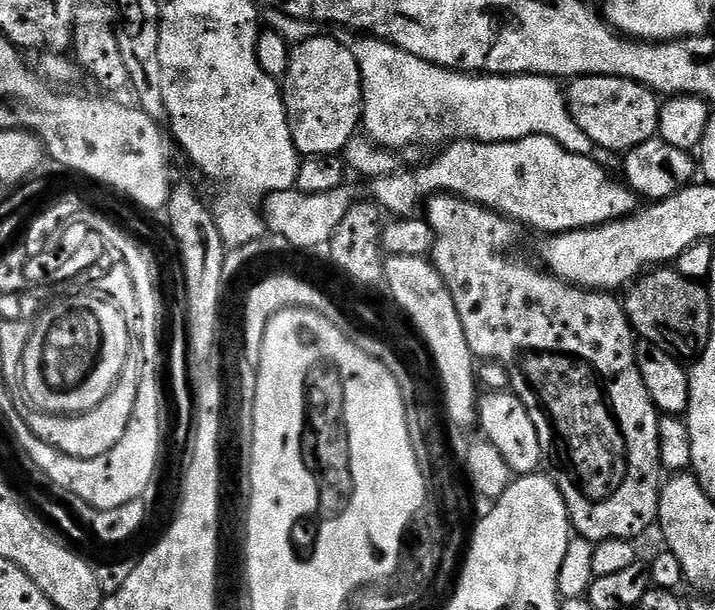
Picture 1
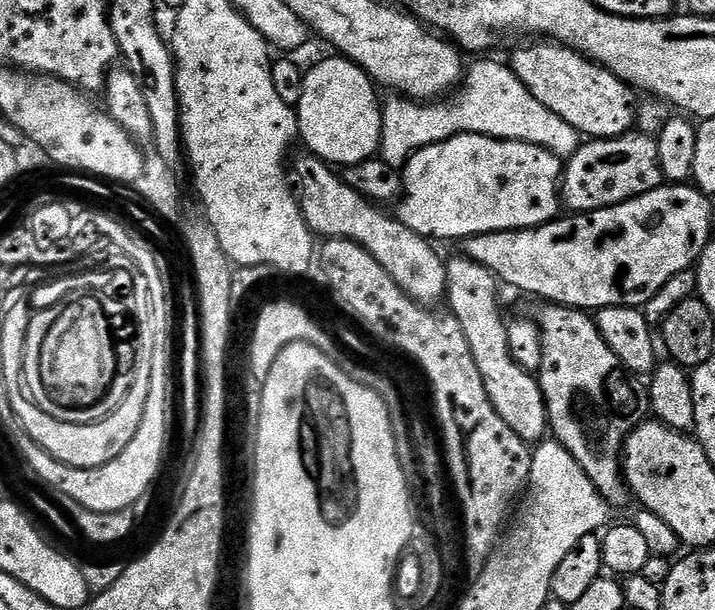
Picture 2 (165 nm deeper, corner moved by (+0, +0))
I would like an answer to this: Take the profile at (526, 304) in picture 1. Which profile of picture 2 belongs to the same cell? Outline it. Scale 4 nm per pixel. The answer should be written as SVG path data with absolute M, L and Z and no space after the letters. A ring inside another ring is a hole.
M547 302L539 306L541 307L540 313L534 316L541 336L541 364L538 379L546 402L551 435L562 447L570 450L574 462L578 462L586 478L594 482L597 494L613 509L620 508L627 500L630 500L628 483L622 475L622 457L624 441L642 423L641 393L639 396L635 386L628 381L629 373L620 365L620 359L616 357L614 350L606 346L606 338L602 338L595 319L587 311L567 308L565 304Z

